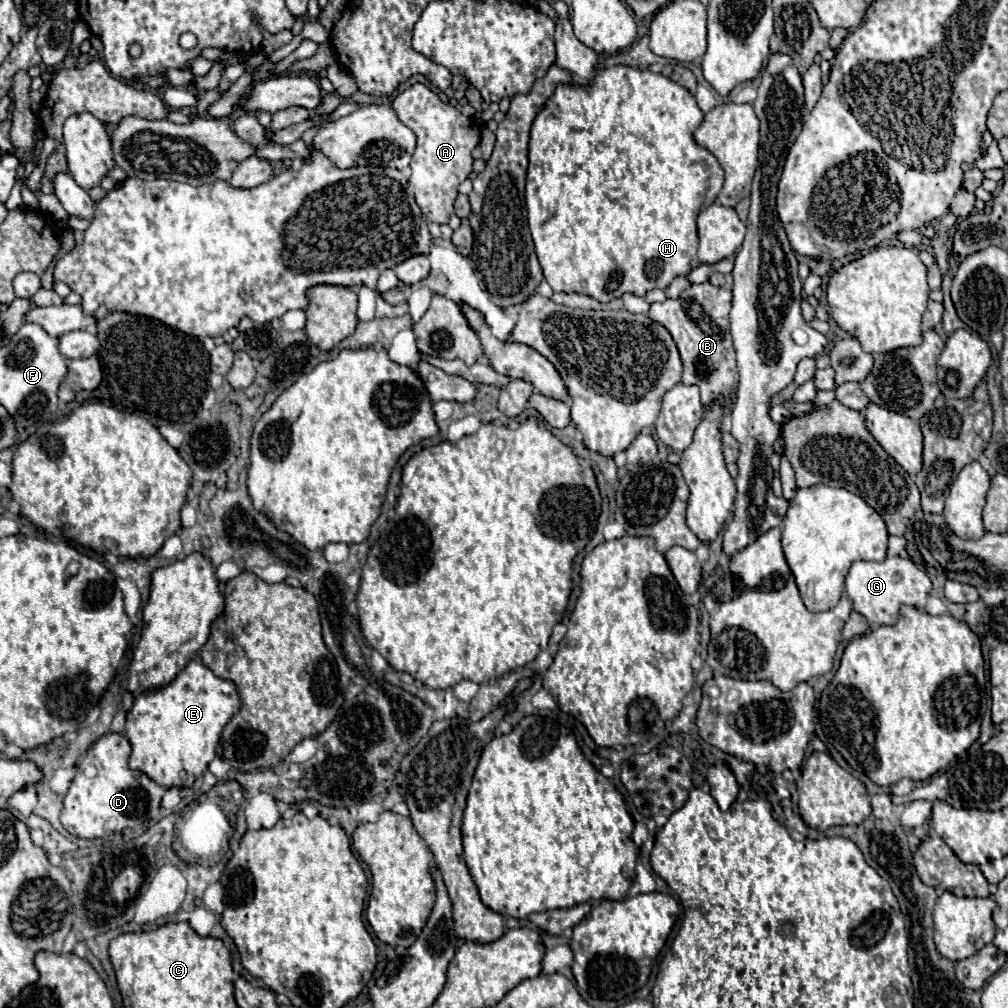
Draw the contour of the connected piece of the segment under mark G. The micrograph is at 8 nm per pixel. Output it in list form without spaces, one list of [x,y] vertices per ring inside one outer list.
[[[886,557],[882,563],[876,561],[852,563],[846,577],[846,591],[854,603],[854,611],[864,615],[870,625],[892,625],[898,621],[900,605],[912,605],[916,609],[924,609],[926,599],[932,591],[932,581],[910,559]]]

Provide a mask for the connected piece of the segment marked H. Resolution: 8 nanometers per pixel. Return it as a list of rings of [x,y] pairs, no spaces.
[[[614,65],[594,73],[592,85],[558,85],[544,107],[538,111],[532,129],[530,129],[530,143],[528,143],[528,171],[526,171],[526,209],[528,209],[528,225],[536,245],[536,255],[540,267],[544,271],[546,281],[550,287],[560,293],[586,293],[602,303],[622,297],[624,293],[634,293],[644,297],[650,289],[666,289],[668,283],[678,277],[686,275],[692,269],[692,257],[696,257],[698,249],[698,231],[696,231],[696,215],[702,207],[714,203],[718,191],[724,185],[724,171],[716,157],[700,147],[694,141],[694,131],[702,123],[704,113],[696,105],[696,99],[688,89],[674,83],[672,79],[664,77],[662,73],[656,75],[650,69],[636,69],[628,65]]]

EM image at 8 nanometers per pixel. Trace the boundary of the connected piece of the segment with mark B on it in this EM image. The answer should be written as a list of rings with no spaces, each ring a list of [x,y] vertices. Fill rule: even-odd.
[[[702,283],[702,285],[690,285],[688,289],[684,289],[678,299],[666,299],[662,303],[650,305],[648,317],[652,321],[662,323],[678,345],[678,351],[684,363],[682,383],[698,385],[704,405],[708,405],[708,399],[716,399],[720,391],[732,391],[732,399],[728,407],[734,403],[734,397],[736,397],[734,393],[736,391],[736,363],[734,363],[732,335],[728,327],[730,303],[732,303],[730,289]]]

